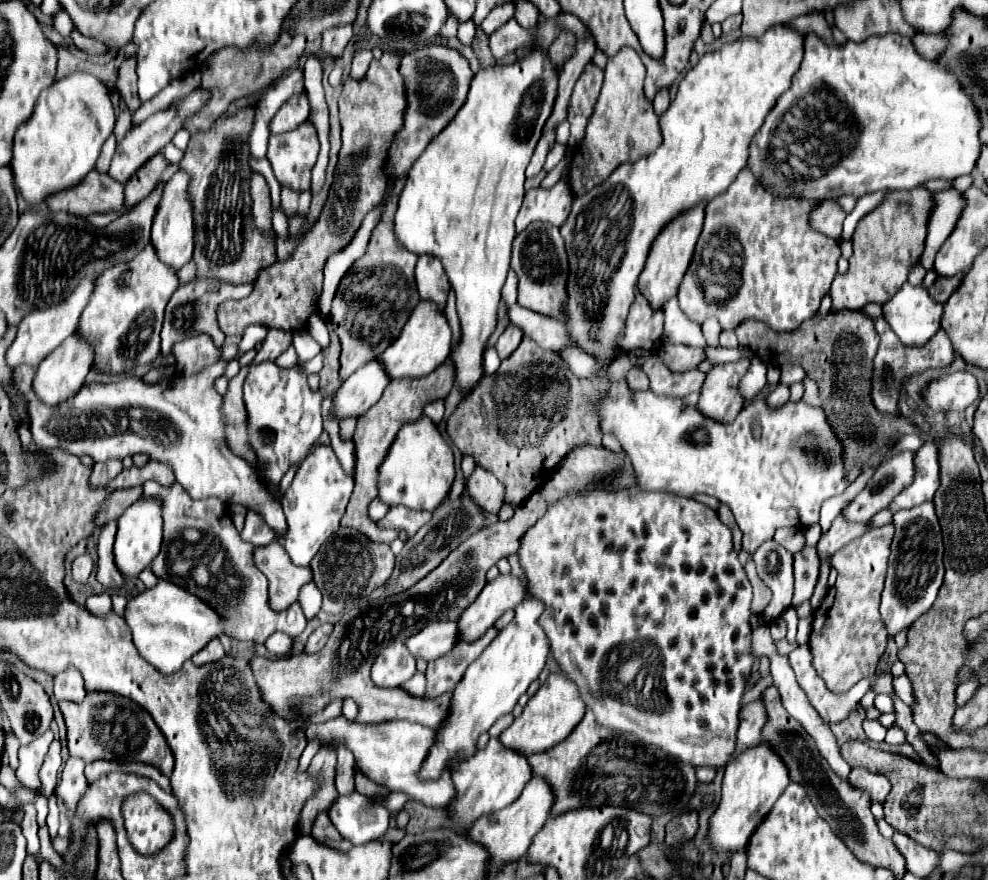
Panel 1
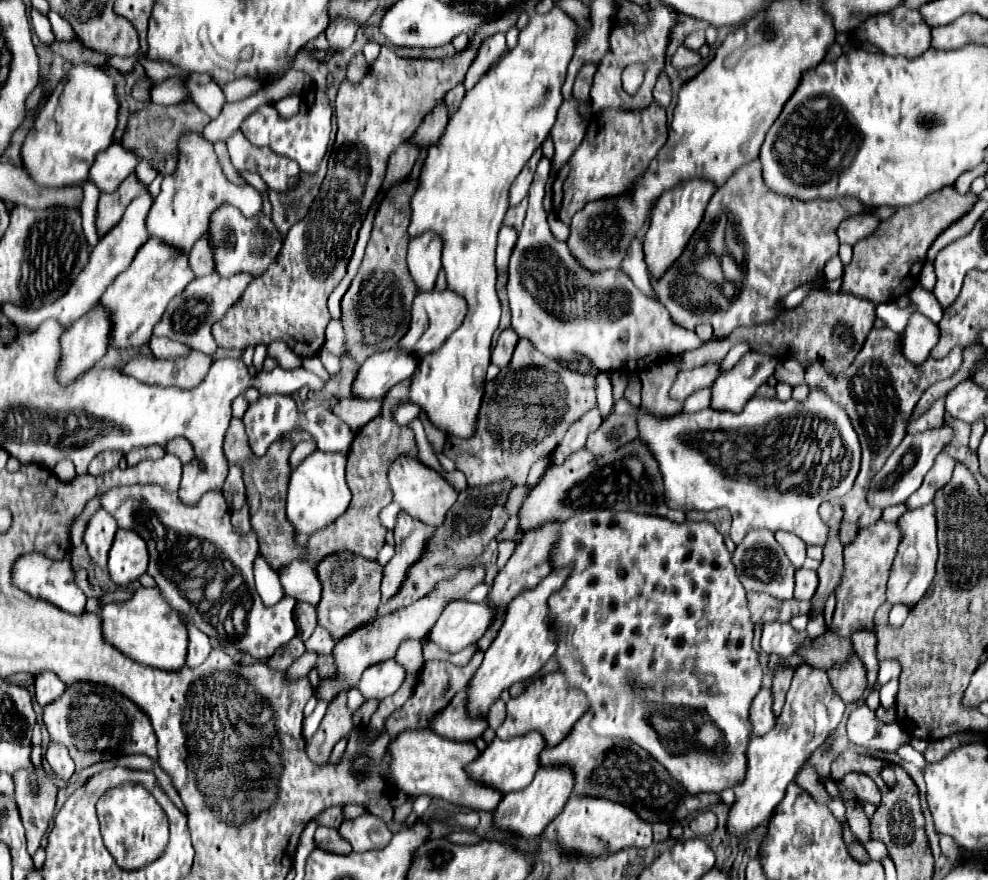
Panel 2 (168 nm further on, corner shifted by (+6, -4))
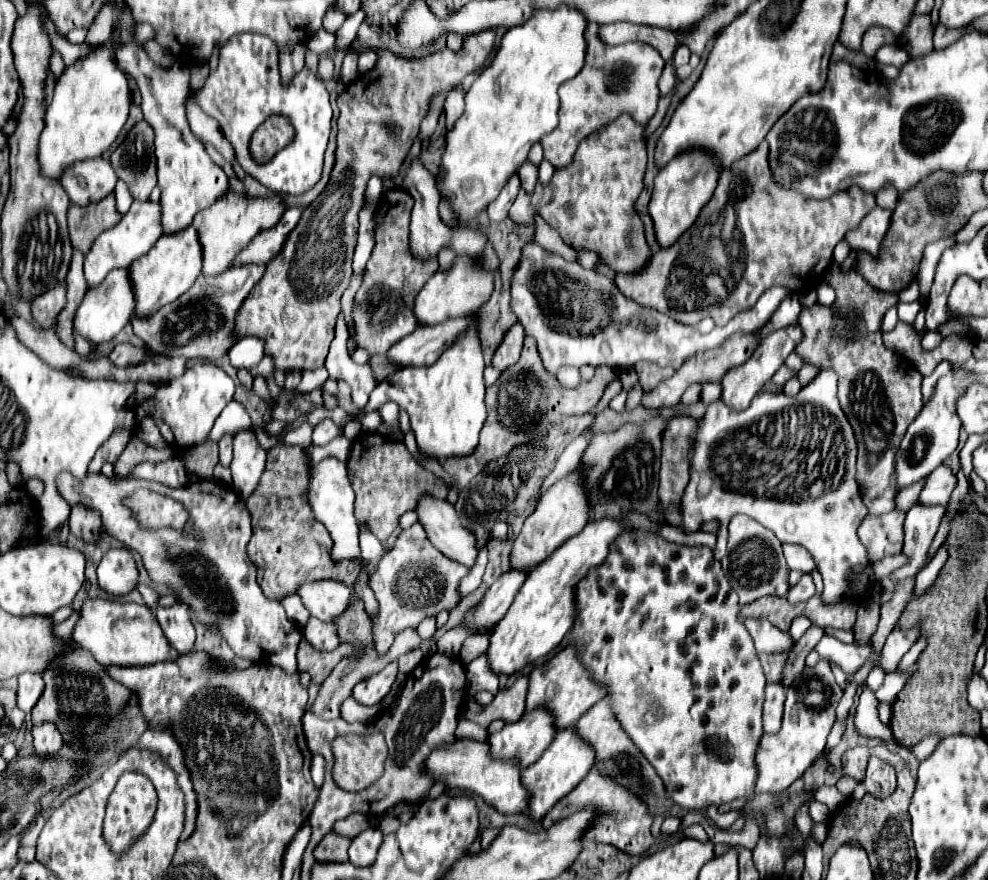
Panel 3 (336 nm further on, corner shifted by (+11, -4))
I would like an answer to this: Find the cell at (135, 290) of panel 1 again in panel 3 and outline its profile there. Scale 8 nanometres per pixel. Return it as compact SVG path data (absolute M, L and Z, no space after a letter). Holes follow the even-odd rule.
M189 226L177 234L163 234L147 254L143 254L129 266L129 278L135 292L133 316L147 318L161 306L177 300L193 286L199 274L201 274L201 244L195 228Z

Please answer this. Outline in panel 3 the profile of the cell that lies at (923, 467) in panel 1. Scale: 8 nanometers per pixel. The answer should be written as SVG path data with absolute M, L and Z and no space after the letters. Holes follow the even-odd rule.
M941 464L939 468L935 468L935 472L931 472L931 476L925 478L925 486L919 494L919 502L947 506L955 484L957 484L957 476L953 474L953 470Z

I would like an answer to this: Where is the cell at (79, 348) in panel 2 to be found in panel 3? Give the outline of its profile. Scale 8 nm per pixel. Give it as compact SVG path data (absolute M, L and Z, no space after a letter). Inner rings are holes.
M125 268L113 270L97 288L91 288L85 294L81 306L75 314L75 332L79 336L83 336L85 340L91 340L91 344L111 342L123 330L123 326L131 320L133 306L135 306L135 300L133 300L129 272Z

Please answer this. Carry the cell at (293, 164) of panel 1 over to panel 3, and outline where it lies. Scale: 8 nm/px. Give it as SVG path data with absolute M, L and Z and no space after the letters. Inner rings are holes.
M193 102L187 104L187 120L199 140L213 144L227 162L235 162L235 150L231 148L231 142L223 136L223 132L219 132L219 124Z

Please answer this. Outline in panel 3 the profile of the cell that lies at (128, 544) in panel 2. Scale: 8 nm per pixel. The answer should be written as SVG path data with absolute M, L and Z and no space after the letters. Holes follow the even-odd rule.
M111 548L97 566L99 586L115 596L129 594L137 586L137 562L125 548Z

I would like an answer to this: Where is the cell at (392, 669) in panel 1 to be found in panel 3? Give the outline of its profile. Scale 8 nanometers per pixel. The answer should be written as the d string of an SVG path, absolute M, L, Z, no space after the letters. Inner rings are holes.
M391 662L379 674L359 682L353 688L353 698L361 704L367 704L367 706L379 704L381 698L391 690L391 686L395 682L395 676L397 676L397 662Z

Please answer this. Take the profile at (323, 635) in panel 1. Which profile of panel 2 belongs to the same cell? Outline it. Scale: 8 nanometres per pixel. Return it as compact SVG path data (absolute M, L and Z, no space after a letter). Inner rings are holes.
M316 626L314 634L312 634L304 644L306 644L306 650L308 650L308 652L326 654L326 656L330 656L332 650L334 650L334 646L336 646L336 642L334 642L334 638L328 634L328 630L326 630L326 628L320 628L320 626Z

